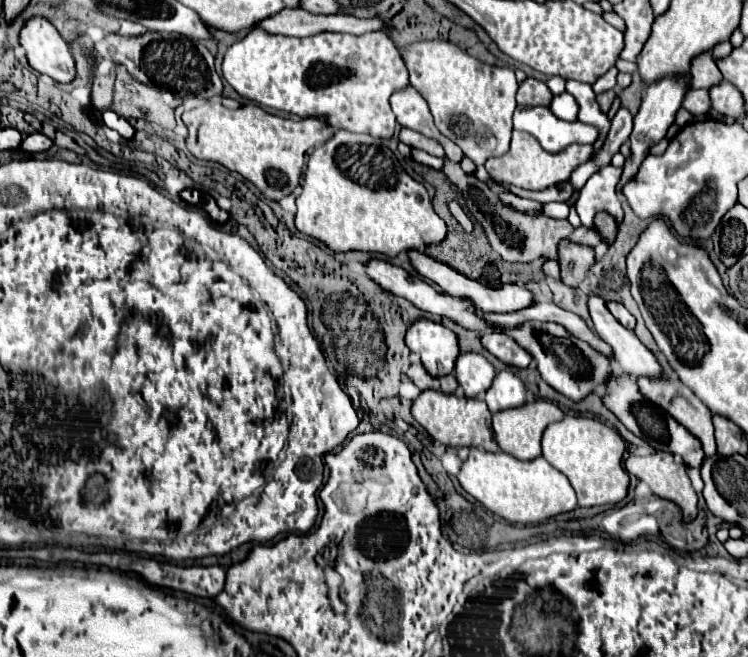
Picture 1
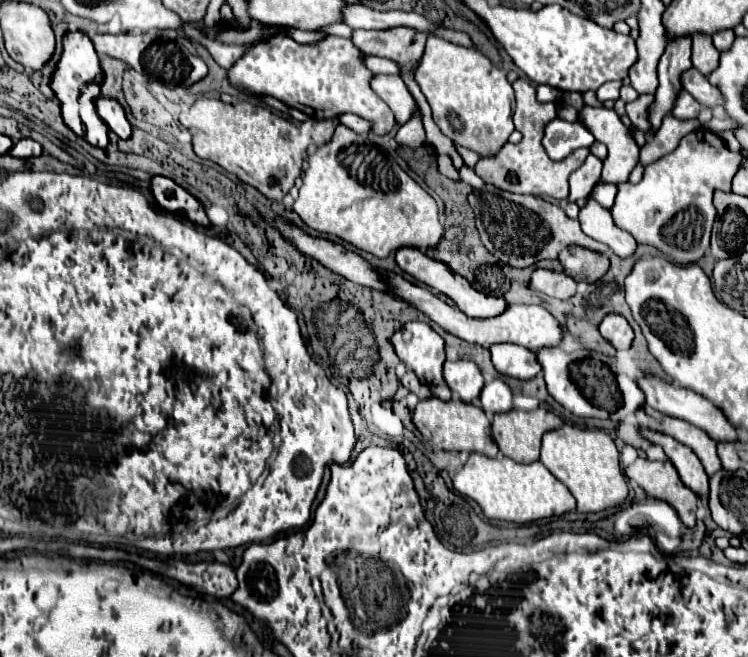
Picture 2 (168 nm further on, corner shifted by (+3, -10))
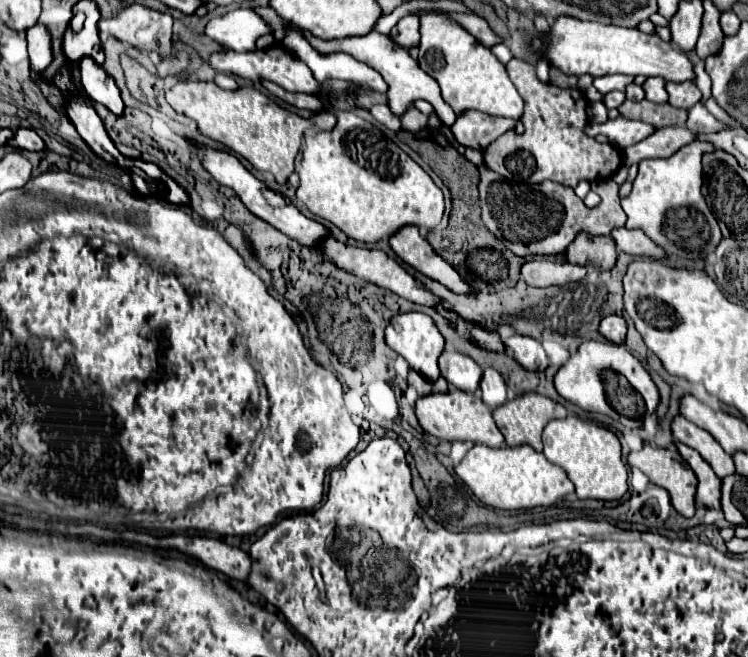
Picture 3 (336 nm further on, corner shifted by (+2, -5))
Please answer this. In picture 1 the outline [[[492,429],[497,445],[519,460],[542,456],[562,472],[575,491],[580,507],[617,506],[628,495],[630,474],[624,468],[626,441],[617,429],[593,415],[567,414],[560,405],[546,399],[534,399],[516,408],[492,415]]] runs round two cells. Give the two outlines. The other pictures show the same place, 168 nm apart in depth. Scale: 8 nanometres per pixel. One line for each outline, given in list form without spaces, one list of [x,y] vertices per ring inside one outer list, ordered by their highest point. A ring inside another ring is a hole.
[[[534,399],[532,402],[525,402],[516,408],[507,408],[500,410],[492,415],[492,429],[497,441],[497,445],[506,454],[511,454],[519,460],[533,460],[542,456],[542,434],[545,428],[553,422],[560,422],[566,412],[560,408],[560,405],[550,402],[546,399]]]
[[[572,414],[549,424],[541,441],[543,458],[571,482],[579,507],[613,507],[628,495],[630,474],[623,463],[625,443],[617,429],[598,417]]]

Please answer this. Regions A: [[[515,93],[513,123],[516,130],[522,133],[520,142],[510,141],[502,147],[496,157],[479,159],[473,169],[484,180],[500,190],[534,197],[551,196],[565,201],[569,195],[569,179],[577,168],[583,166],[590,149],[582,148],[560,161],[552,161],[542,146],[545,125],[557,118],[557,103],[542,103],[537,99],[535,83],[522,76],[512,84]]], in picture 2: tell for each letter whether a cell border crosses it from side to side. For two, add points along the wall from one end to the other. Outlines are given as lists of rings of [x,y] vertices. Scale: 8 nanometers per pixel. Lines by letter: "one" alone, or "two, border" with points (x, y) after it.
A: one

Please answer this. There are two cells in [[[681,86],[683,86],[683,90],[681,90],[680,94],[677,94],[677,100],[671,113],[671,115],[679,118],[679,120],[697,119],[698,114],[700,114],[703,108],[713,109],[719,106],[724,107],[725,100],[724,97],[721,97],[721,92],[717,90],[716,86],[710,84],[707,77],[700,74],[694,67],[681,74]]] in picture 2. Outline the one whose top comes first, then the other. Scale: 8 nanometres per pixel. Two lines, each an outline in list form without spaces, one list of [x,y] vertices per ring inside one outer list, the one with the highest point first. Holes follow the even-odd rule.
[[[694,67],[681,74],[681,86],[683,90],[692,94],[703,108],[724,107],[725,100],[724,97],[721,97],[721,92]]]
[[[681,90],[680,94],[677,94],[671,115],[679,118],[679,120],[697,119],[702,109],[703,106],[696,101],[692,94],[689,94],[686,90]]]

